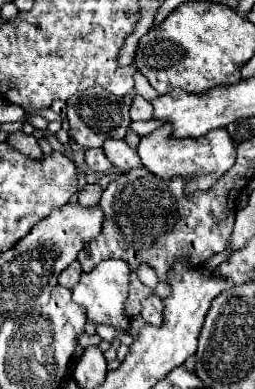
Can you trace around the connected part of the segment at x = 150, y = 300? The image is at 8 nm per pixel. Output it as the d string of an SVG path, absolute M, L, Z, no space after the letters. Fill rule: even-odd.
M149 295L143 301L143 309L141 309L141 317L151 323L151 325L161 325L163 321L163 301L157 295Z

